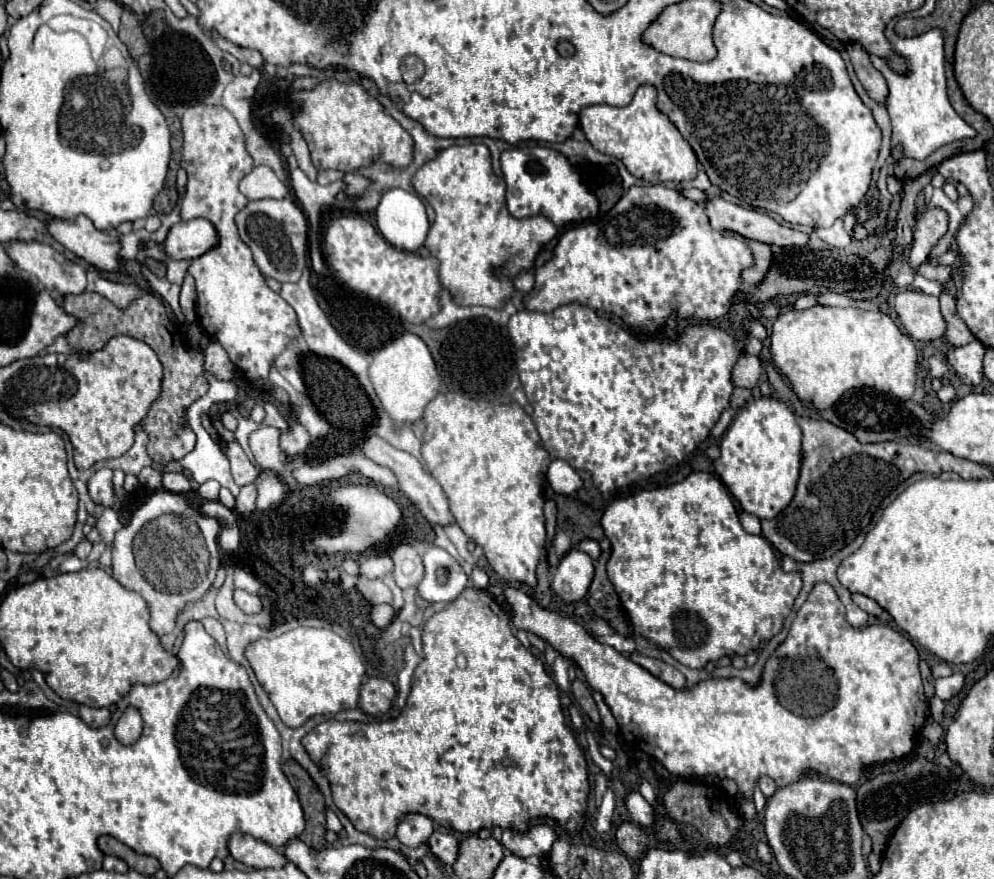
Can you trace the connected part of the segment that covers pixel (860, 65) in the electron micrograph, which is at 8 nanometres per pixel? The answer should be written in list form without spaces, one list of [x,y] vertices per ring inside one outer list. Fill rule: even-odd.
[[[848,43],[846,51],[848,51],[850,61],[854,65],[854,71],[856,71],[858,79],[860,79],[860,83],[864,85],[864,89],[868,91],[868,95],[878,103],[886,103],[888,85],[886,85],[884,77],[870,63],[868,53],[862,49],[862,45],[860,43]]]

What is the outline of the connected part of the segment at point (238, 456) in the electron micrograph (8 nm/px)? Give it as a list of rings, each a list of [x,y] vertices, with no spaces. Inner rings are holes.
[[[226,443],[226,457],[228,457],[230,465],[232,465],[232,477],[234,477],[234,483],[238,487],[244,487],[244,485],[254,483],[258,479],[256,467],[248,461],[248,457],[244,455],[240,445]]]

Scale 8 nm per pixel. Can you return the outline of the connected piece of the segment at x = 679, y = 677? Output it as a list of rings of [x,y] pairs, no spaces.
[[[632,653],[630,655],[630,659],[634,661],[634,663],[638,663],[638,665],[642,665],[644,669],[648,669],[654,677],[658,677],[658,679],[662,679],[664,683],[668,683],[670,687],[674,687],[674,689],[682,689],[684,685],[686,685],[686,677],[676,669],[676,667],[672,667],[672,665],[668,665],[668,663],[664,663],[662,659],[654,659],[654,657],[646,657],[646,655],[642,655],[642,653]]]

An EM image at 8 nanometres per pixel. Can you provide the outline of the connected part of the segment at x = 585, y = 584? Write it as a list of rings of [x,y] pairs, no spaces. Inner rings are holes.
[[[572,549],[556,567],[552,575],[552,589],[566,603],[578,603],[586,597],[592,575],[594,575],[592,559],[584,551]]]

